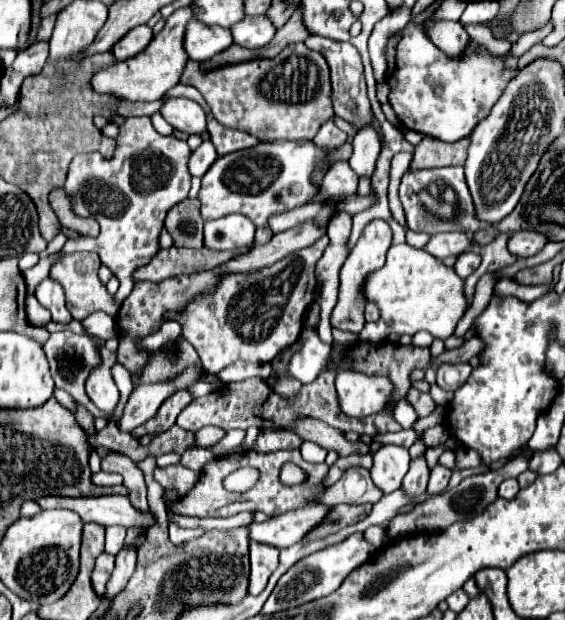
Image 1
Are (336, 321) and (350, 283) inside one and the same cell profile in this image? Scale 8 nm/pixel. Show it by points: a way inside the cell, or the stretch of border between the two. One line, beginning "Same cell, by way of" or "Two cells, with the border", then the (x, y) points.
Same cell, by way of (348, 302)

